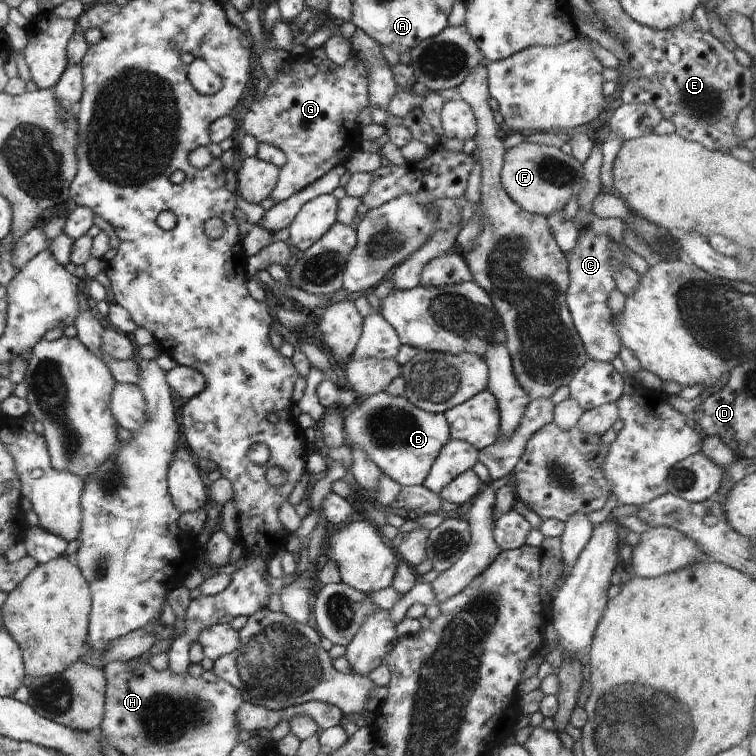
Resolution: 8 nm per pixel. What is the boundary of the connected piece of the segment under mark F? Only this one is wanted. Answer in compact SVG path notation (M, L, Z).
M523 141L505 150L501 168L501 183L508 196L530 214L550 216L553 212L564 208L570 196L579 195L585 184L583 178L583 164L573 155L565 154L561 149L552 145L541 145Z

